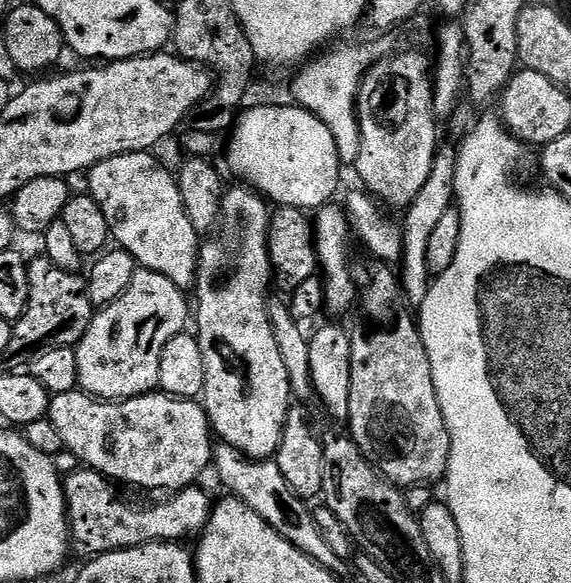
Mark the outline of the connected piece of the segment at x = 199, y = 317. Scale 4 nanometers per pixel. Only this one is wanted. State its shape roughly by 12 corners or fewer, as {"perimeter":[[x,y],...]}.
{"perimeter":[[242,183],[201,242],[192,321],[213,436],[273,458],[292,408],[272,209]]}

